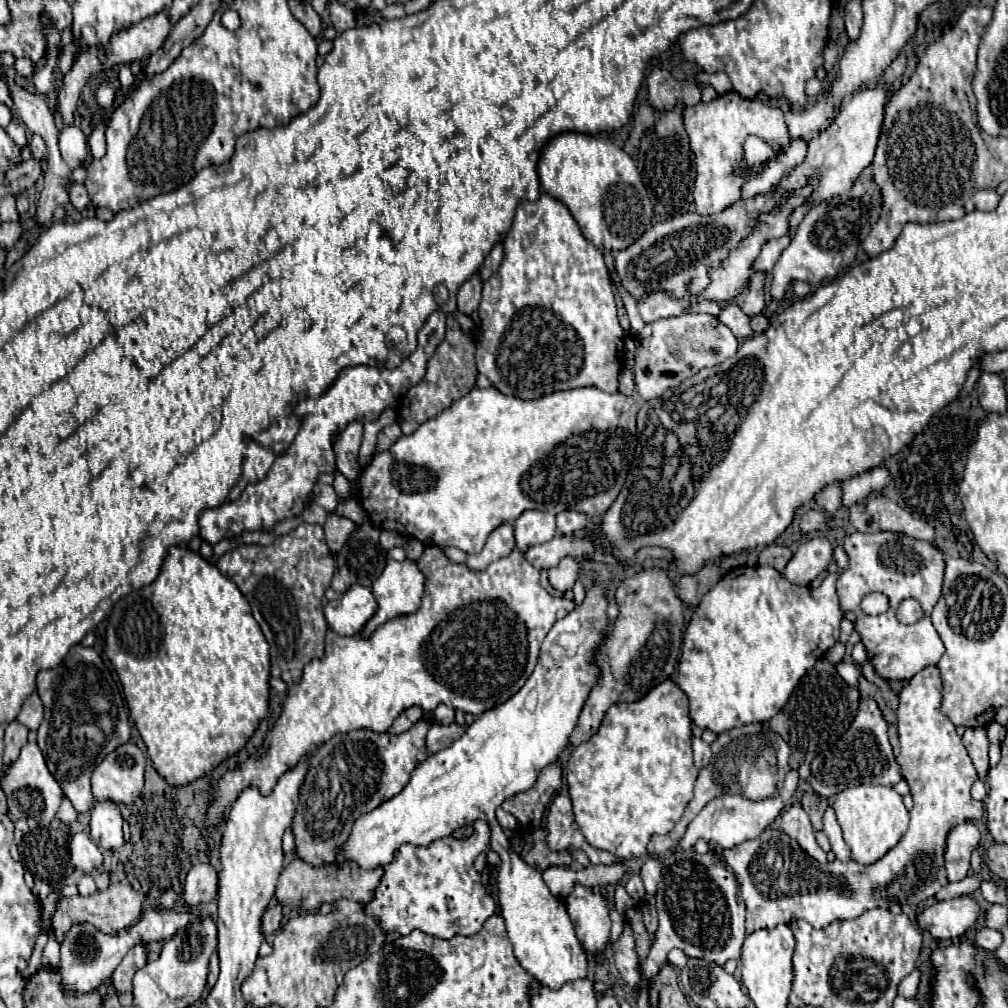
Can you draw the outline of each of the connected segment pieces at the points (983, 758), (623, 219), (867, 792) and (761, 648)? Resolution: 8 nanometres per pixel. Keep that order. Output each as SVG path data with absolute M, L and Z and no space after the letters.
M982 727L966 729L962 735L962 743L978 771L978 777L986 779L986 775L988 775L988 745L990 745L986 731Z
M562 133L554 137L542 151L542 157L538 161L538 177L542 189L568 207L568 211L580 225L582 235L600 251L622 251L630 247L636 239L640 239L644 231L650 227L654 209L642 183L640 171L636 169L634 159L628 153L624 153L618 145L614 145L610 139L584 133Z
M858 785L844 789L836 797L834 809L844 831L844 841L850 847L854 861L860 865L870 865L884 857L900 841L910 819L902 797L892 787L884 785Z
M756 565L756 567L740 567L736 571L730 571L726 573L700 601L700 605L694 609L692 613L692 619L686 627L686 633L684 633L684 641L682 641L682 657L680 657L680 663L678 663L678 685L680 689L688 695L690 699L690 717L692 721L700 727L700 729L710 729L714 733L722 733L722 731L728 731L728 729L734 729L734 727L744 727L748 723L756 723L756 721L770 721L788 701L790 693L794 691L794 687L798 685L800 677L814 667L814 663L838 641L838 635L840 635L840 621L842 621L842 611L840 611L840 603L838 603L838 595L836 595L836 581L840 571L836 573L830 573L824 583L814 589L814 587L800 587L800 585L794 585L790 581L786 581L774 567L768 567L768 565Z

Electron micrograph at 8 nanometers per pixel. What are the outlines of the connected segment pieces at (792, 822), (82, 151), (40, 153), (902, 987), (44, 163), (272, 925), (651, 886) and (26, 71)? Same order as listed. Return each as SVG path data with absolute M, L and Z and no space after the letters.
M792 803L790 807L786 807L780 815L780 829L790 835L792 839L796 839L800 843L800 847L812 855L818 863L826 863L826 853L820 849L820 845L814 839L814 829L810 825L810 819L806 815L806 811L802 809L800 803Z
M76 125L62 129L62 133L60 133L60 155L70 169L76 169L88 161L86 137Z
M32 135L28 145L30 145L34 157L46 157L46 143L44 143L44 139L40 135Z
M916 967L906 979L902 979L902 983L898 985L898 995L906 997L906 999L912 999L918 991L918 983L920 983L920 969Z
M30 159L6 173L6 185L10 187L12 195L18 195L20 191L34 187L38 177L44 175L48 167L48 159Z
M272 905L270 909L266 909L266 913L262 915L262 933L268 937L272 933L276 933L280 929L282 923L282 905Z
M656 857L644 861L644 865L642 865L642 869L640 869L640 877L642 877L644 885L646 885L646 893L648 893L648 895L654 895L654 893L656 893L658 879L662 877L662 873L660 873L660 863L658 863Z
M16 59L16 63L14 63L16 73L22 77L30 77L34 73L34 67L36 67L36 63L30 59Z

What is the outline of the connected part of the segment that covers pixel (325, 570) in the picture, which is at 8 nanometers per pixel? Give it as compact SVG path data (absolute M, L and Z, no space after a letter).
M302 523L296 529L292 529L288 535L278 537L272 545L262 547L262 545L238 545L236 549L224 553L216 567L226 575L230 581L238 585L242 595L248 599L252 607L252 615L258 621L268 645L270 645L270 657L272 657L272 677L278 677L286 681L288 685L298 683L302 677L304 665L310 659L318 659L324 655L324 635L326 635L326 619L322 613L322 597L324 591L330 587L332 575L336 571L336 561L334 555L330 553L326 539L324 539L324 529L322 525L312 525L312 523Z

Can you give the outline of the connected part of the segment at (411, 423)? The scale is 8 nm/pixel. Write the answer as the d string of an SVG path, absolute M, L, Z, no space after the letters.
M448 315L448 327L446 327L446 339L438 345L436 353L432 355L432 359L428 361L428 371L424 375L424 379L410 387L408 391L408 411L404 411L404 417L400 419L400 427L406 435L410 435L418 425L422 425L424 421L436 417L440 411L444 411L452 401L464 397L474 385L476 385L476 365L474 365L474 341L460 329L458 321L454 319L454 315Z

